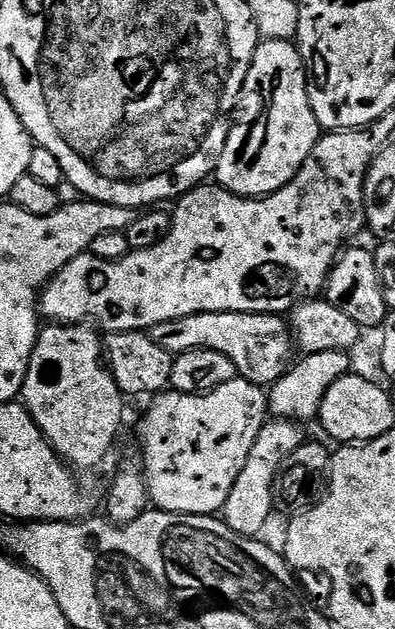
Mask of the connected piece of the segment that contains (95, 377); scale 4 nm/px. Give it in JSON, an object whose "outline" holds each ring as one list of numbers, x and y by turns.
{"outline":[[50,323,37,334,37,345,27,366,27,378,21,388,20,399,39,426,39,430,56,450,57,455,74,469,97,468,109,456,121,419,125,416,126,397,119,390,113,373,103,359,103,336,96,327,88,323,58,324]]}

